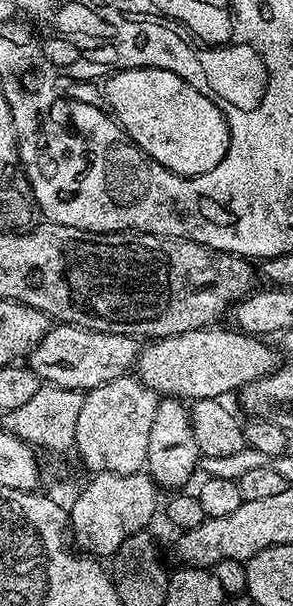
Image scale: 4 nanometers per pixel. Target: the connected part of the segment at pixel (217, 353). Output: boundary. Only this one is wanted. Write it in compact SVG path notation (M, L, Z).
M235 327L219 328L190 329L181 335L156 337L144 344L133 366L137 380L163 397L177 397L193 402L210 397L226 398L226 393L234 394L276 369L276 350L274 353L263 342L266 340Z

